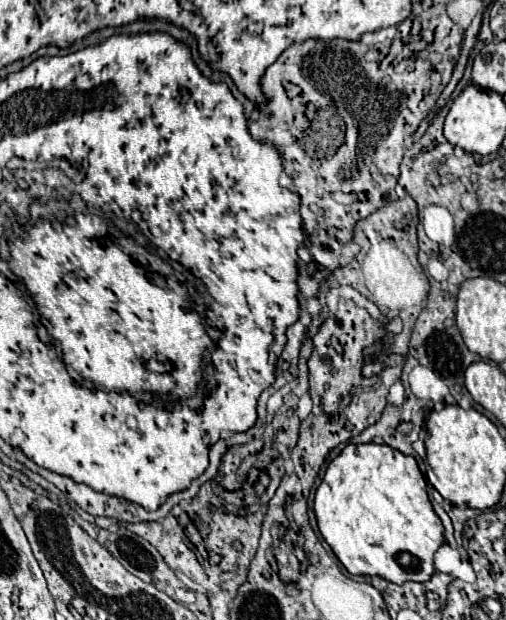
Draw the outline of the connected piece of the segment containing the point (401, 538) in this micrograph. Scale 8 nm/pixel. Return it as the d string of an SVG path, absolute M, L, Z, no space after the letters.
M346 445L342 453L330 461L324 479L316 489L314 513L320 535L332 547L334 555L350 575L378 575L396 585L406 581L428 581L432 577L432 557L444 543L444 527L428 501L426 479L420 473L414 457L388 445Z

